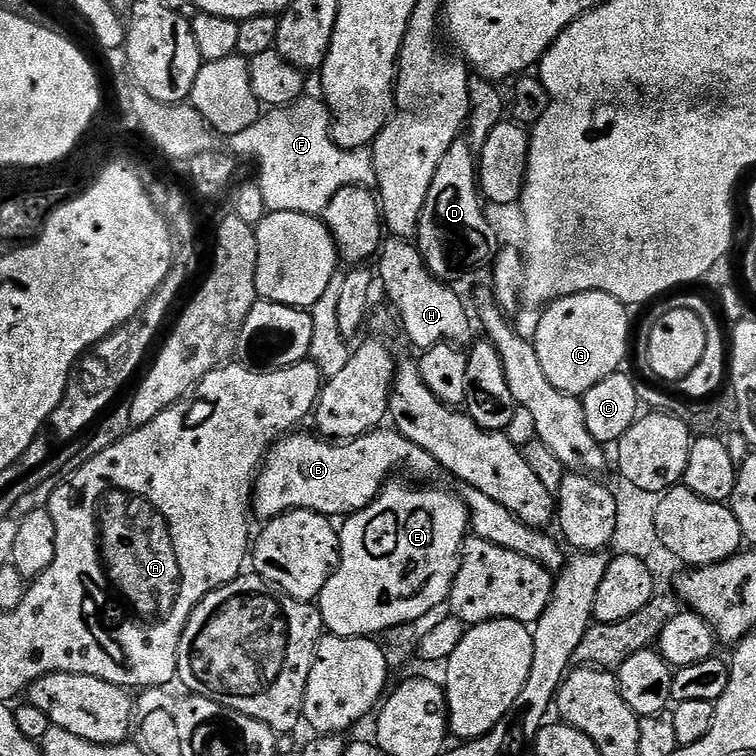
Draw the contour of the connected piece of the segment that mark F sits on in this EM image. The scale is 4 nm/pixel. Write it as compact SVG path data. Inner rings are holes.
M311 94L284 108L265 111L254 126L246 126L242 134L230 137L230 144L233 156L249 156L260 167L258 183L268 212L320 216L338 190L376 183L371 151L338 146L332 140L328 105Z

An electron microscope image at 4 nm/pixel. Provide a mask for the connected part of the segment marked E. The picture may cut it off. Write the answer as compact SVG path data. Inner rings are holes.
M389 482L384 485L384 489L379 492L375 500L371 500L361 512L352 513L351 516L343 521L343 524L339 529L340 564L336 567L336 573L332 575L330 582L326 582L326 586L320 591L318 597L320 617L324 620L325 629L331 635L372 638L377 634L383 634L387 628L393 628L402 622L414 622L414 618L422 618L422 614L427 614L429 610L434 610L434 606L447 604L452 583L460 569L460 551L464 549L464 542L470 535L468 507L464 505L463 499L457 493L455 496L454 493L447 492L444 488L407 488L404 484Z

